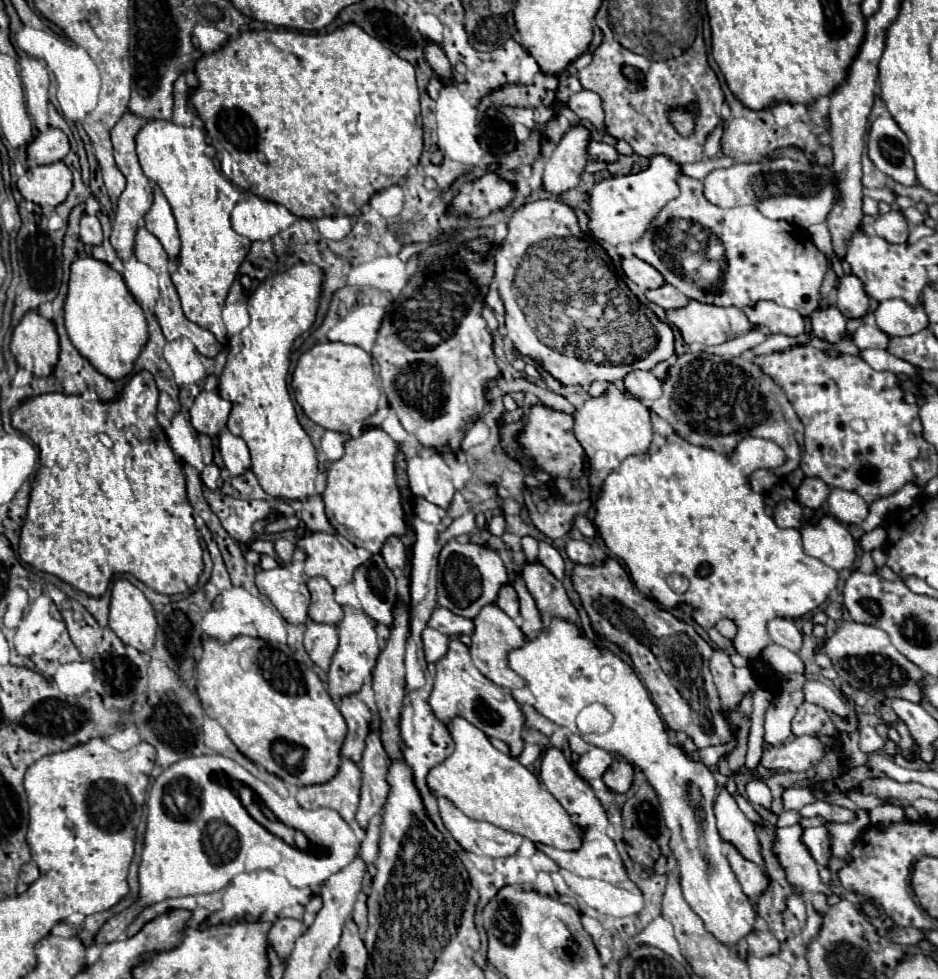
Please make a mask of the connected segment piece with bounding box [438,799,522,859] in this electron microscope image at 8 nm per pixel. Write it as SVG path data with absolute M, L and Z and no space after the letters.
M438 799L440 817L452 837L466 849L482 857L510 857L518 851L522 837L504 831L492 823L482 823L466 817L448 799Z

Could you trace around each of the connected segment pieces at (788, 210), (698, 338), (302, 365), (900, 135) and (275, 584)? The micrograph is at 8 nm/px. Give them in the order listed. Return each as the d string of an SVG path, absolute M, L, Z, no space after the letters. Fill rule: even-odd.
M788 157L762 161L762 163L736 163L728 169L714 169L704 179L704 197L716 207L756 205L764 217L782 219L800 227L826 221L834 199L836 181L828 167L812 165L808 161L794 161Z
M688 301L686 307L670 309L666 311L668 323L672 323L686 343L704 343L704 345L720 345L728 339L740 337L752 329L752 323L746 319L746 315L738 307L716 307L700 301Z
M334 341L316 343L310 351L300 355L292 375L292 387L294 397L308 419L324 429L338 433L348 433L352 423L376 413L382 393L378 387L378 379L372 371L372 357L356 345Z
M890 115L878 117L868 133L868 157L888 177L902 185L916 185L914 161L908 153L908 137Z
M292 560L272 571L256 573L256 587L266 595L278 613L292 625L308 621L310 593L306 589L309 577L303 572L303 562Z

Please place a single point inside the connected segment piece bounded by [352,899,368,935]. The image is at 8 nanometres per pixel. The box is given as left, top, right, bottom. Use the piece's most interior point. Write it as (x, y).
(358, 917)

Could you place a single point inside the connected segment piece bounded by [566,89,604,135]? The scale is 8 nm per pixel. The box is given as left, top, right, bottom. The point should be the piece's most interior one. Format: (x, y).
(586, 104)

